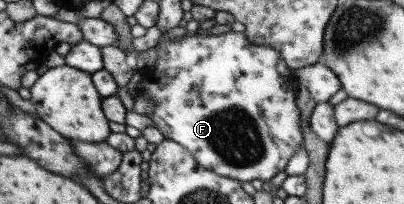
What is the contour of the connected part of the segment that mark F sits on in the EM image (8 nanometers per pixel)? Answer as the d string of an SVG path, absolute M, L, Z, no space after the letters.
M229 31L221 35L191 35L186 38L179 37L177 40L164 40L157 47L159 48L159 58L155 66L149 68L146 78L142 82L141 96L146 96L149 101L153 102L153 112L149 116L155 128L164 135L164 139L170 139L187 148L197 160L207 169L213 170L217 175L228 177L237 181L253 181L253 179L261 179L261 181L270 181L277 173L284 171L289 163L289 159L295 155L295 151L301 149L304 145L304 137L302 128L300 127L300 109L297 105L298 79L294 69L291 69L282 55L273 47L261 44L255 45L249 43L245 33L234 33Z

